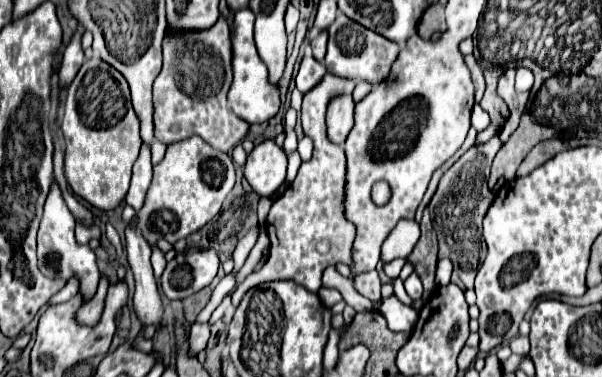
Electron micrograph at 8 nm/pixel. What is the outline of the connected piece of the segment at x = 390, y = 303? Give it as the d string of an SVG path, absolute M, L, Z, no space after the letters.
M390 295L390 297L382 299L378 311L380 311L380 315L384 315L384 319L388 321L388 327L392 331L410 333L416 319L418 319L418 311L404 305L396 295Z

